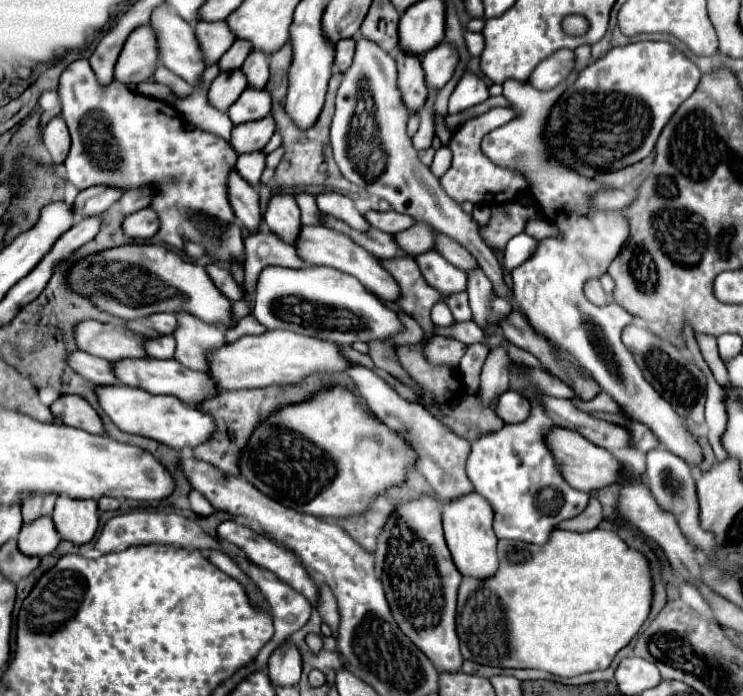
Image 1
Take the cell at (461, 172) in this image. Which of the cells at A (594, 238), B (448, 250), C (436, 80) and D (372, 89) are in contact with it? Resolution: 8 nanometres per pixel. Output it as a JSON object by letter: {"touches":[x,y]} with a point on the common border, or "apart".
{"A":{"touches":[499,164]},"B":"apart","C":"apart","D":{"touches":[448,193]}}

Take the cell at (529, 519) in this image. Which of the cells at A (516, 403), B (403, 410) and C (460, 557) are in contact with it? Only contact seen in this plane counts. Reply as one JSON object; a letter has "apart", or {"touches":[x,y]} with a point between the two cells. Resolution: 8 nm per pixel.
{"A":{"touches":[527,403]},"B":{"touches":[466,471]},"C":{"touches":[492,512]}}

